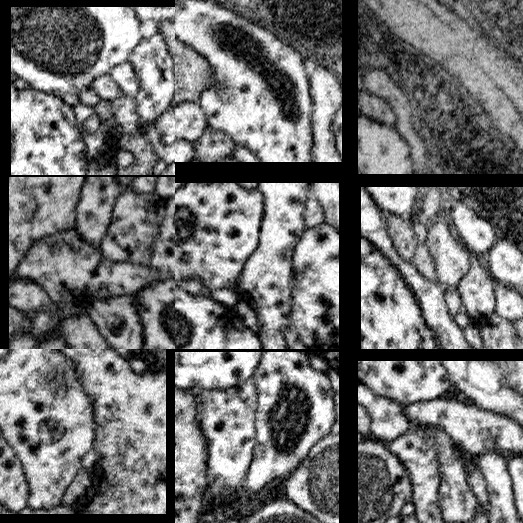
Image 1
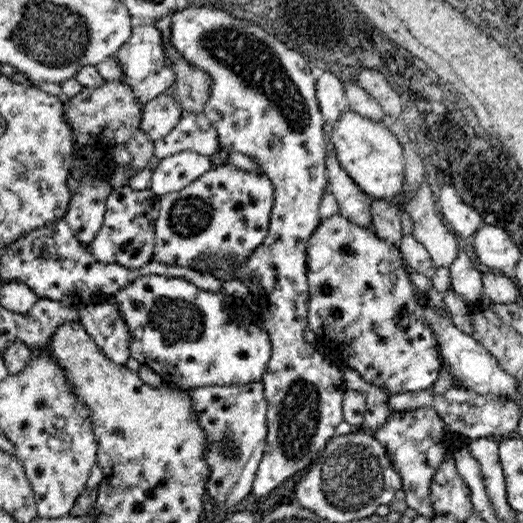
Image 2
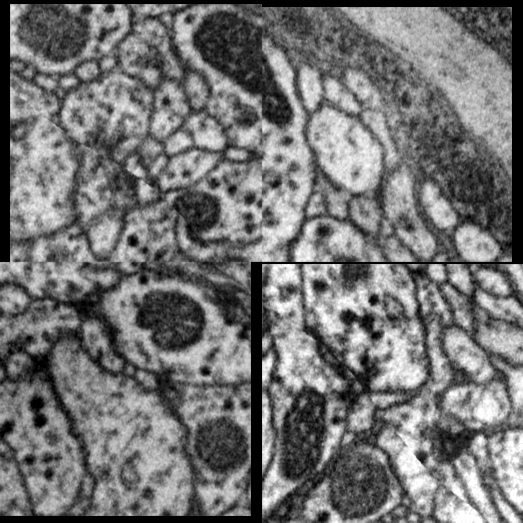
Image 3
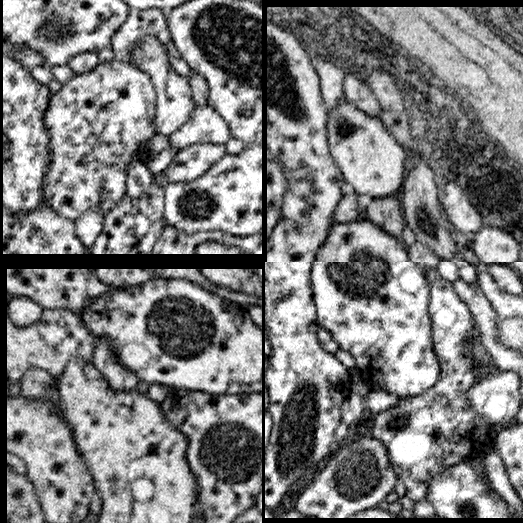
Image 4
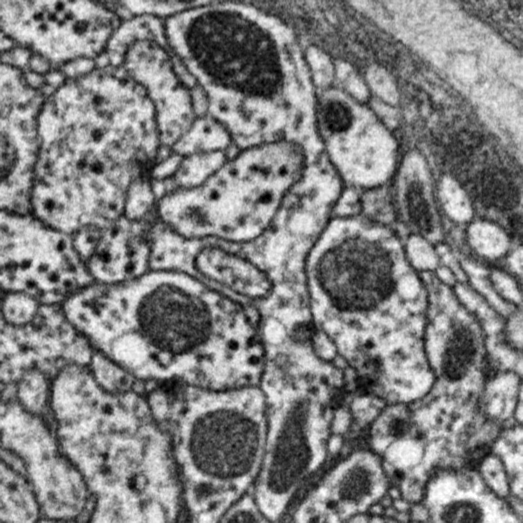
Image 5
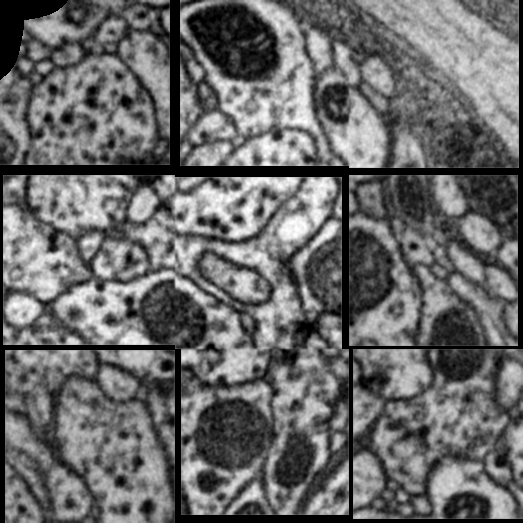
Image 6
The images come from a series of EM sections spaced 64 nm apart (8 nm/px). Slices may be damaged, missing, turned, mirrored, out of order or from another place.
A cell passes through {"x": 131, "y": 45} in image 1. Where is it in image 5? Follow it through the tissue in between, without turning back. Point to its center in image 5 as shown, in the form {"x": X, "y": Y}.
{"x": 48, "y": 18}

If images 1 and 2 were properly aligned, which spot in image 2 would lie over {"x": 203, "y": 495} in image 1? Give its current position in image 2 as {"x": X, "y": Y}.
{"x": 213, "y": 492}

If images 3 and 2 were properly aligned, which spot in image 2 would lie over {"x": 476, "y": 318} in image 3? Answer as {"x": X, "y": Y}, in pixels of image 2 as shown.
{"x": 483, "y": 323}

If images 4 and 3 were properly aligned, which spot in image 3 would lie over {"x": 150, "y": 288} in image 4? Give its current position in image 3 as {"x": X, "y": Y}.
{"x": 139, "y": 280}

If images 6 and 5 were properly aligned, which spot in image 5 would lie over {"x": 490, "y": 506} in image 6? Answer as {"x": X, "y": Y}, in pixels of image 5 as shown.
{"x": 487, "y": 511}

